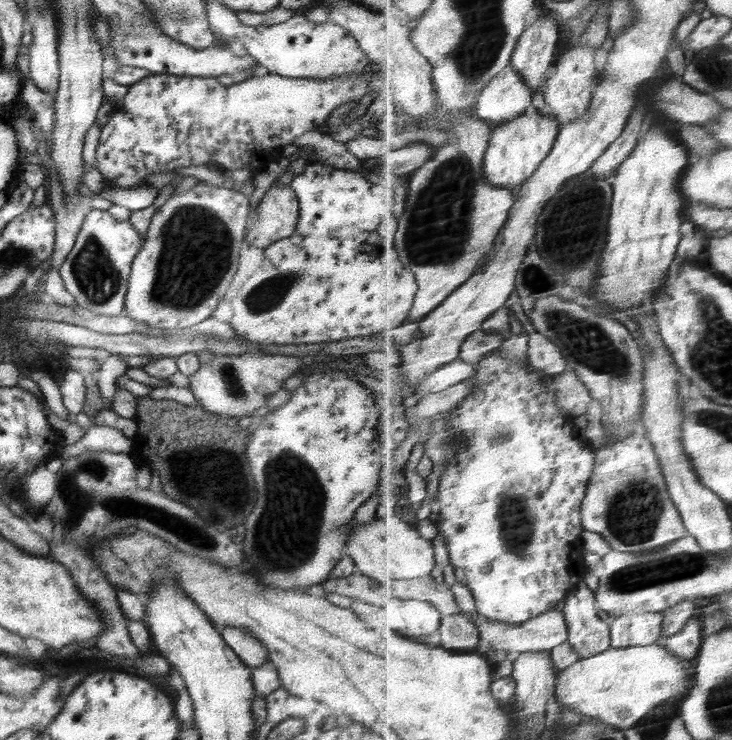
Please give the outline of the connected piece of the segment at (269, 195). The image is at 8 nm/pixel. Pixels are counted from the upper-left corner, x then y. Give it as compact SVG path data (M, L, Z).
M274 182L255 211L252 228L244 241L251 249L266 248L276 240L295 234L300 210L296 194L289 185Z

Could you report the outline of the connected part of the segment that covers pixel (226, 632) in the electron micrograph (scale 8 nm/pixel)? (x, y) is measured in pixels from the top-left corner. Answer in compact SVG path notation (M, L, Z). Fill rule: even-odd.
M224 627L221 633L224 643L250 670L269 661L268 650L244 627Z

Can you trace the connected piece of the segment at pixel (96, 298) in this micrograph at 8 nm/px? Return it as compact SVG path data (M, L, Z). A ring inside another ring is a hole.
M90 209L83 218L72 250L67 254L58 274L65 289L83 308L104 316L120 315L124 307L132 263L144 239L128 222L118 222L107 210Z

